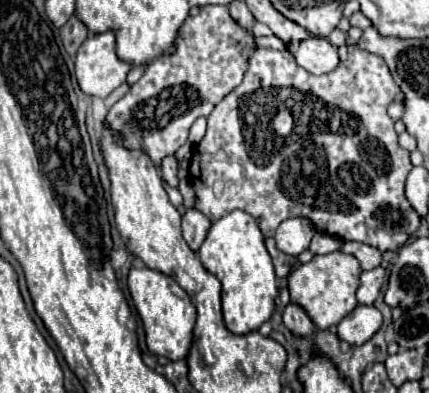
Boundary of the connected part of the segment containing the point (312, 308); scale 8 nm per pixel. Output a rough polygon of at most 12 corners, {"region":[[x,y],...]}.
{"region":[[313,255],[287,277],[319,329],[359,305],[353,255]]}

